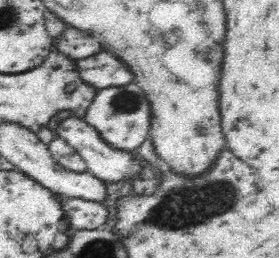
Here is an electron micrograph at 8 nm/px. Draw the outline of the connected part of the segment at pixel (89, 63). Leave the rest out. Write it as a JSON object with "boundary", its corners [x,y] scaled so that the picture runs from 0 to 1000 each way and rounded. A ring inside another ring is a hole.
{"boundary":[[[355,198],[326,221],[287,221],[269,236],[269,275],[323,341],[341,349],[444,333],[466,326],[477,306],[455,260],[384,198]]]}

